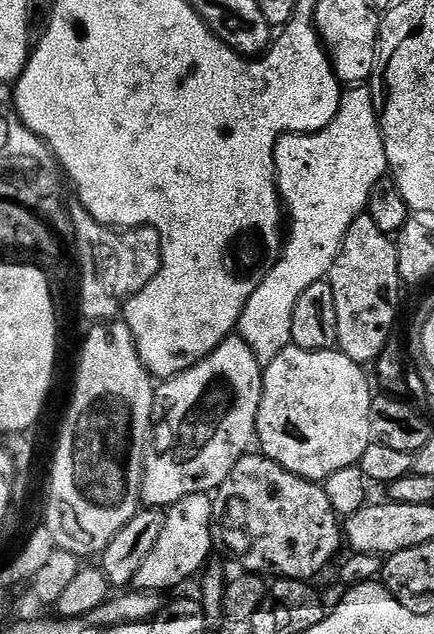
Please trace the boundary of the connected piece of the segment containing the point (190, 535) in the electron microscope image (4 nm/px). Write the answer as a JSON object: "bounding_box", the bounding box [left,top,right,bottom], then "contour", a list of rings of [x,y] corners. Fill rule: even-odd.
{"bounding_box":[133,493,212,594],"contour":[[[205,493],[185,495],[176,505],[166,510],[161,527],[161,535],[157,535],[157,543],[153,543],[153,551],[145,555],[145,561],[138,568],[133,582],[140,593],[166,594],[166,589],[175,589],[183,585],[191,576],[198,574],[212,560],[211,545],[211,506],[212,498]]]}

